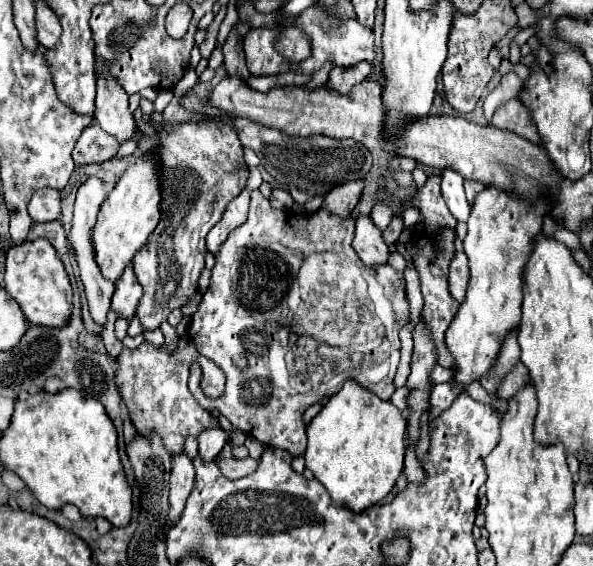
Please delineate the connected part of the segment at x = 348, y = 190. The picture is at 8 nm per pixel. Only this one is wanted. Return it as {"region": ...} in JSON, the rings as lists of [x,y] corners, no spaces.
{"region":[[[363,181],[357,183],[345,183],[335,189],[331,189],[323,199],[323,209],[335,217],[349,219],[353,207],[357,205],[363,191]]]}

